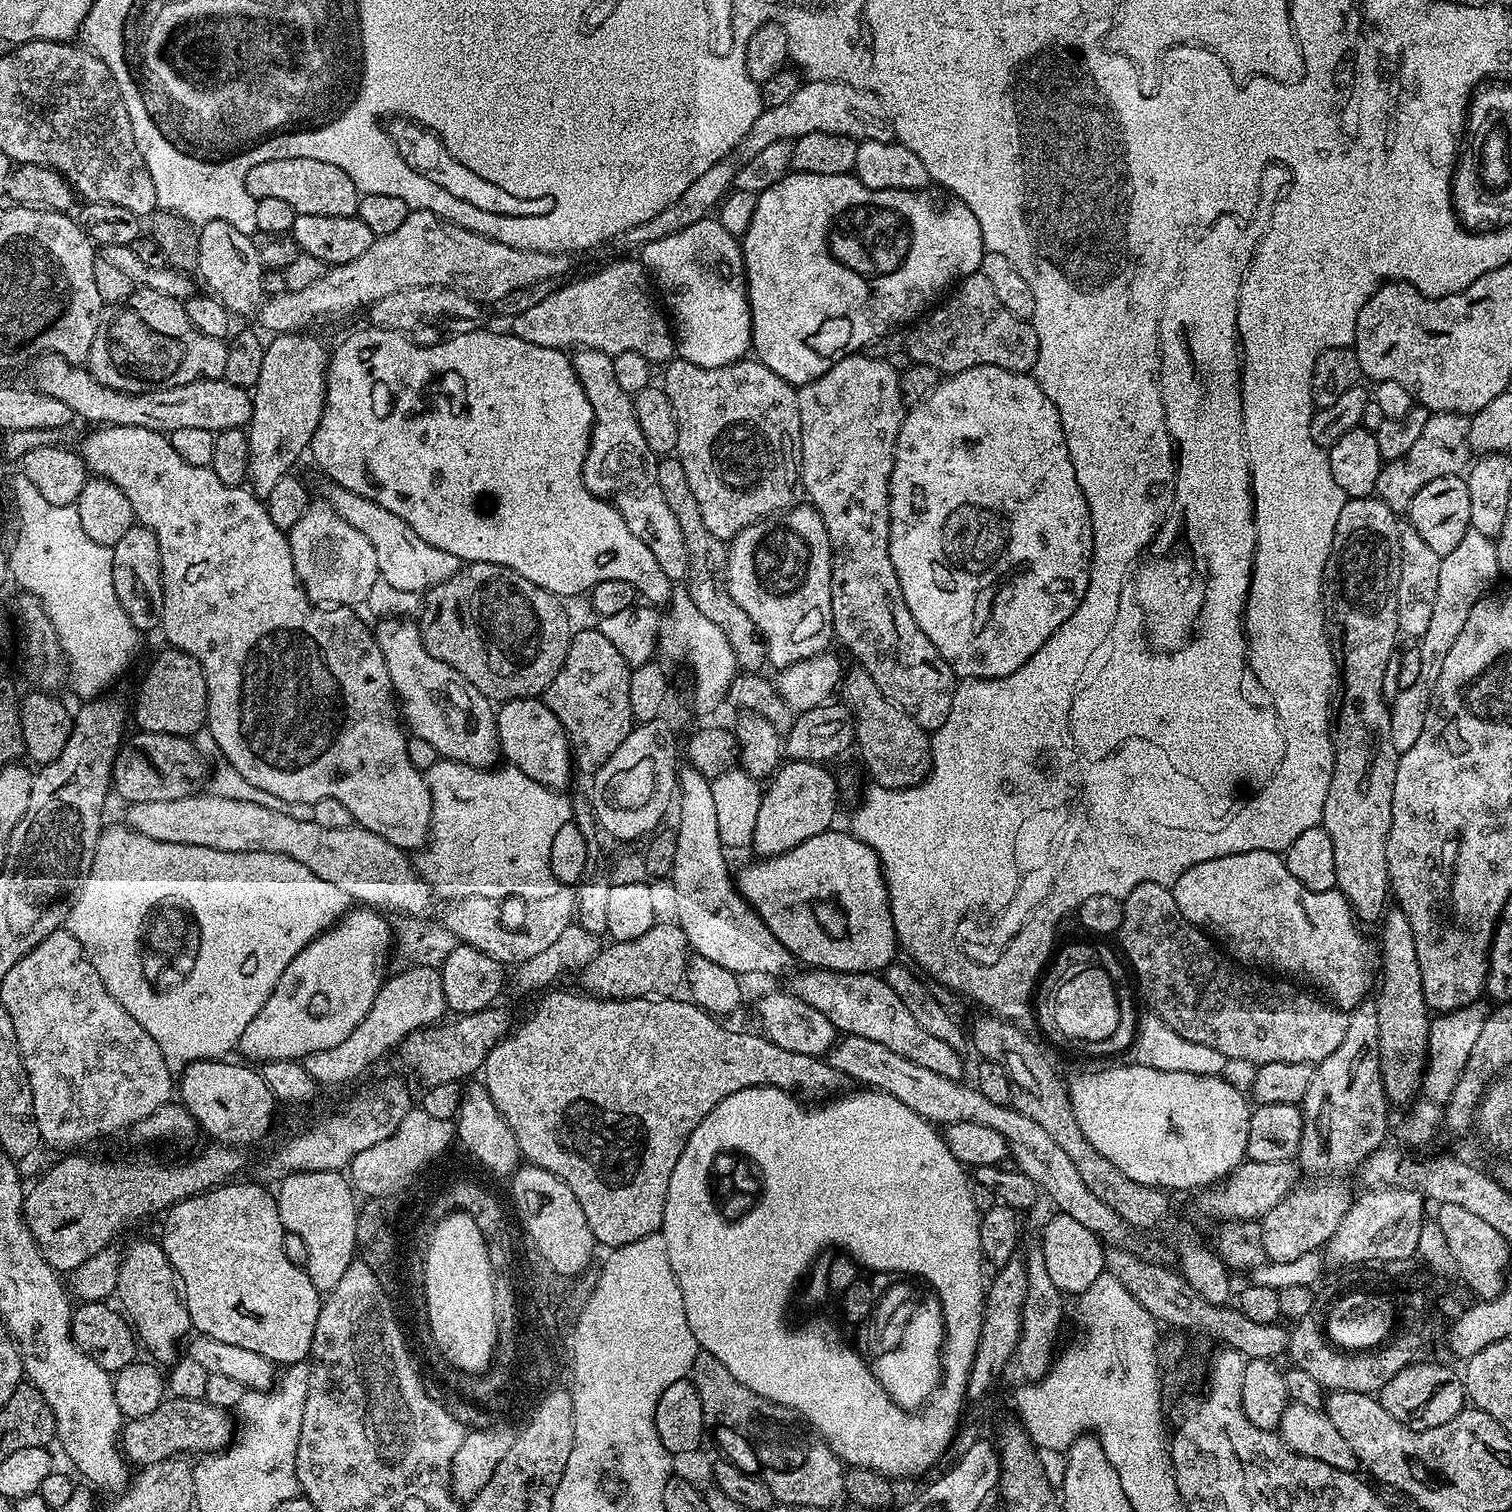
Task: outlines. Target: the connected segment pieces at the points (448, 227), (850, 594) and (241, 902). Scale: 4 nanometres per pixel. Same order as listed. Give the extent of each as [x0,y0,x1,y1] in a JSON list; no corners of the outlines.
[[258,211,573,334],[796,354,958,730],[66,826,350,1074]]

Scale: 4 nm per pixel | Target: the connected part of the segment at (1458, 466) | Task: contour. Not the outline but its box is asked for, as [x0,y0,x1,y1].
[1375,412,1470,514]

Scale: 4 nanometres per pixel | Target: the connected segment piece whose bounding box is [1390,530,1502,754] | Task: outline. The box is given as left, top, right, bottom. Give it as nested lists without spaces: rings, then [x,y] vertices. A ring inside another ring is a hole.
[[[1474,531],[1467,532],[1450,550],[1450,554],[1440,557],[1438,570],[1438,598],[1434,598],[1434,611],[1430,617],[1430,626],[1424,636],[1419,637],[1418,647],[1422,654],[1422,671],[1418,673],[1418,682],[1414,686],[1401,688],[1395,700],[1391,701],[1390,738],[1394,738],[1394,750],[1399,754],[1410,750],[1414,742],[1422,734],[1422,726],[1426,726],[1426,714],[1432,701],[1432,691],[1438,682],[1438,674],[1442,674],[1442,662],[1446,662],[1446,654],[1450,654],[1450,646],[1462,634],[1462,626],[1466,626],[1466,618],[1470,610],[1474,610],[1474,602],[1478,602],[1493,591],[1496,579],[1502,573],[1498,566],[1495,539],[1486,534]]]

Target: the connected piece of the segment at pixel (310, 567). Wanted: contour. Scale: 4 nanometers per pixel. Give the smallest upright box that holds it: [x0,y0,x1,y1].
[287,502,380,608]

